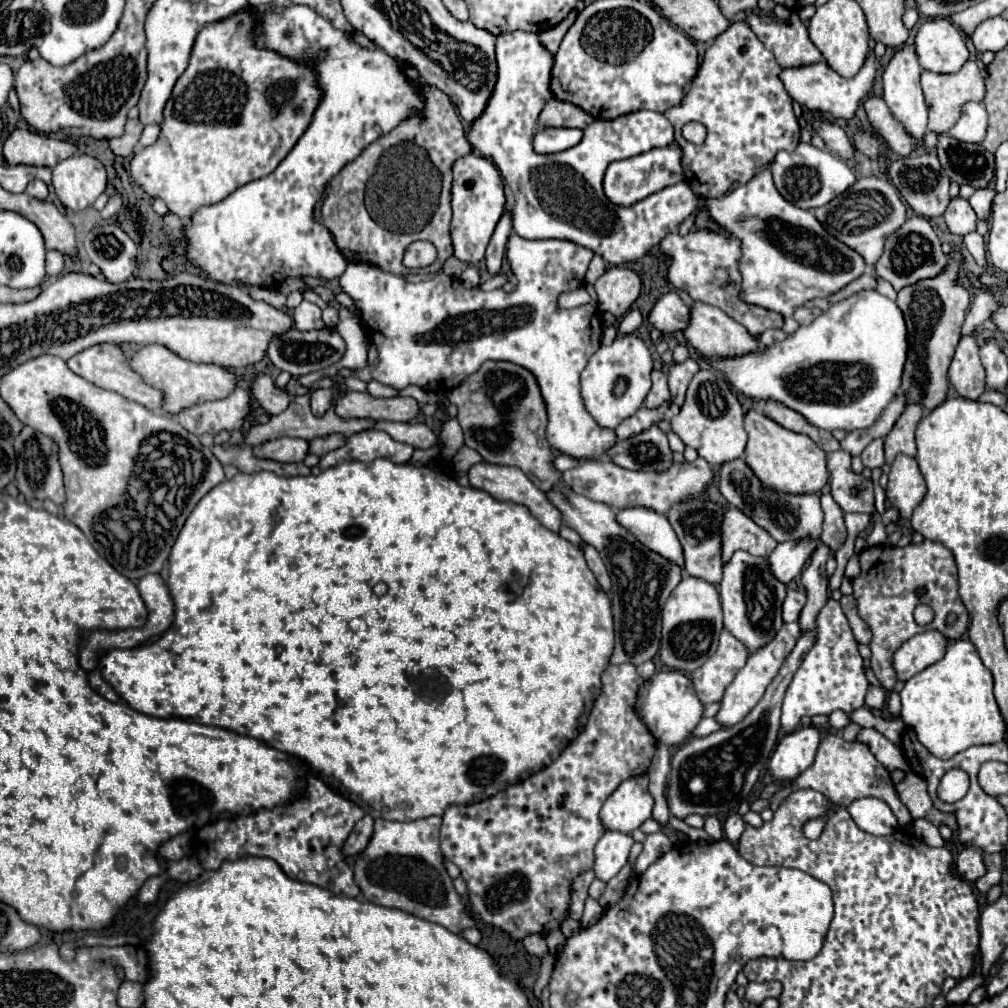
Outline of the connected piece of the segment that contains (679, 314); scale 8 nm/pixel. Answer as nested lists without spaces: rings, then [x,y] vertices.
[[[668,292],[656,300],[648,314],[648,322],[660,332],[684,330],[688,324],[690,308],[680,300],[676,292]]]

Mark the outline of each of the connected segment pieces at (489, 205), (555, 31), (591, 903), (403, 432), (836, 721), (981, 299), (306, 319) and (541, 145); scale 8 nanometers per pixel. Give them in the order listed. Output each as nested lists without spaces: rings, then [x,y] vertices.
[[[470,152],[468,156],[456,160],[454,164],[454,182],[452,182],[452,242],[454,242],[454,256],[468,264],[478,264],[484,258],[484,250],[488,240],[504,212],[506,196],[504,184],[500,178],[498,168],[492,160],[480,156],[478,152]]]
[[[570,12],[568,18],[562,20],[558,26],[554,26],[554,28],[550,28],[550,30],[546,30],[546,32],[540,32],[540,40],[542,40],[542,44],[544,44],[552,54],[558,50],[560,40],[562,40],[564,34],[568,32],[568,28],[574,24],[574,20],[576,20],[576,14]]]
[[[588,897],[584,906],[583,916],[580,921],[581,926],[586,928],[591,924],[596,923],[604,913],[604,910],[605,909],[602,908],[596,900]]]
[[[378,420],[372,428],[374,430],[384,430],[394,440],[406,442],[406,444],[410,444],[414,448],[432,448],[438,442],[436,434],[426,424],[402,424],[402,422]]]
[[[836,710],[836,712],[832,712],[832,714],[830,714],[830,726],[832,726],[832,728],[836,728],[836,730],[846,728],[850,722],[852,722],[852,720],[850,720],[850,716],[848,716],[846,712]]]
[[[978,290],[966,312],[966,322],[962,326],[962,334],[964,336],[972,334],[982,322],[990,320],[992,312],[996,312],[996,308],[1000,308],[1000,306],[1002,306],[1002,302],[998,300],[996,294],[992,294],[990,290]]]
[[[302,300],[292,310],[292,320],[294,320],[296,330],[320,330],[320,328],[324,328],[322,310],[308,300]]]
[[[546,128],[542,132],[536,132],[534,150],[538,154],[556,154],[576,146],[582,136],[584,132],[576,128]]]

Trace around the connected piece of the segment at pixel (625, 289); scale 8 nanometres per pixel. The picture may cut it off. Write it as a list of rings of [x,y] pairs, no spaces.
[[[624,266],[608,268],[594,282],[600,312],[610,312],[612,316],[622,318],[632,306],[632,302],[638,298],[640,288],[642,282],[634,270]]]

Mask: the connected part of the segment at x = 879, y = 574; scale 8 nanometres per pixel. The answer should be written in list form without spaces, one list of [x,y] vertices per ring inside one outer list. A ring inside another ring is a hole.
[[[924,540],[922,544],[908,544],[904,548],[898,546],[874,546],[858,554],[860,556],[860,568],[862,574],[852,580],[854,584],[854,598],[858,602],[858,614],[872,630],[870,650],[872,650],[872,670],[880,684],[890,692],[896,684],[896,672],[892,668],[892,654],[912,636],[926,632],[926,630],[938,630],[942,632],[950,642],[958,640],[966,634],[970,618],[968,610],[964,608],[960,596],[958,596],[958,574],[956,574],[956,562],[948,548],[944,548],[938,542]],[[922,588],[924,594],[918,596],[916,590]],[[918,604],[928,604],[934,610],[934,622],[928,626],[918,626],[914,622],[914,608]],[[948,614],[956,614],[956,624],[948,624]]]

